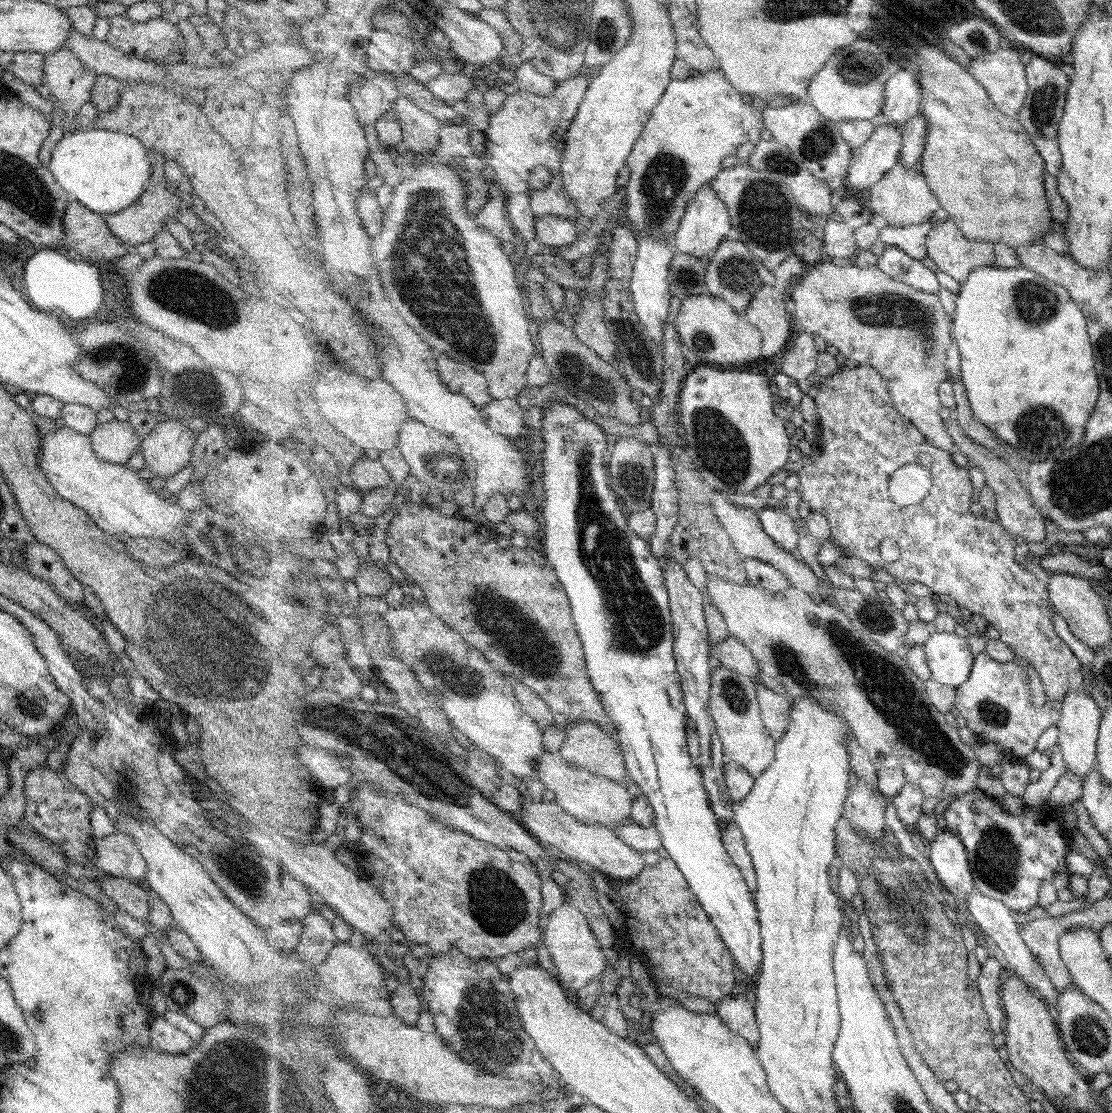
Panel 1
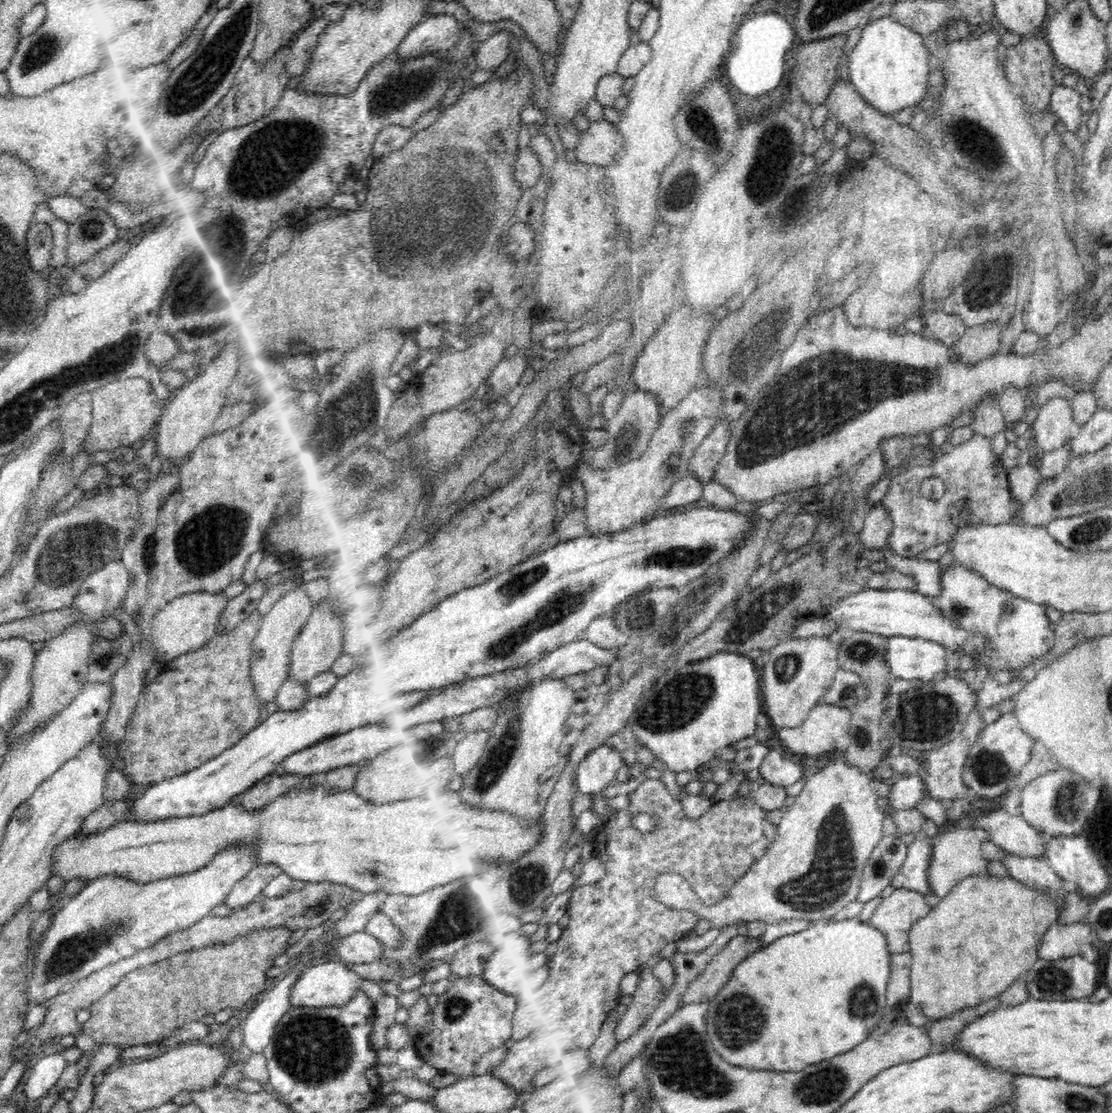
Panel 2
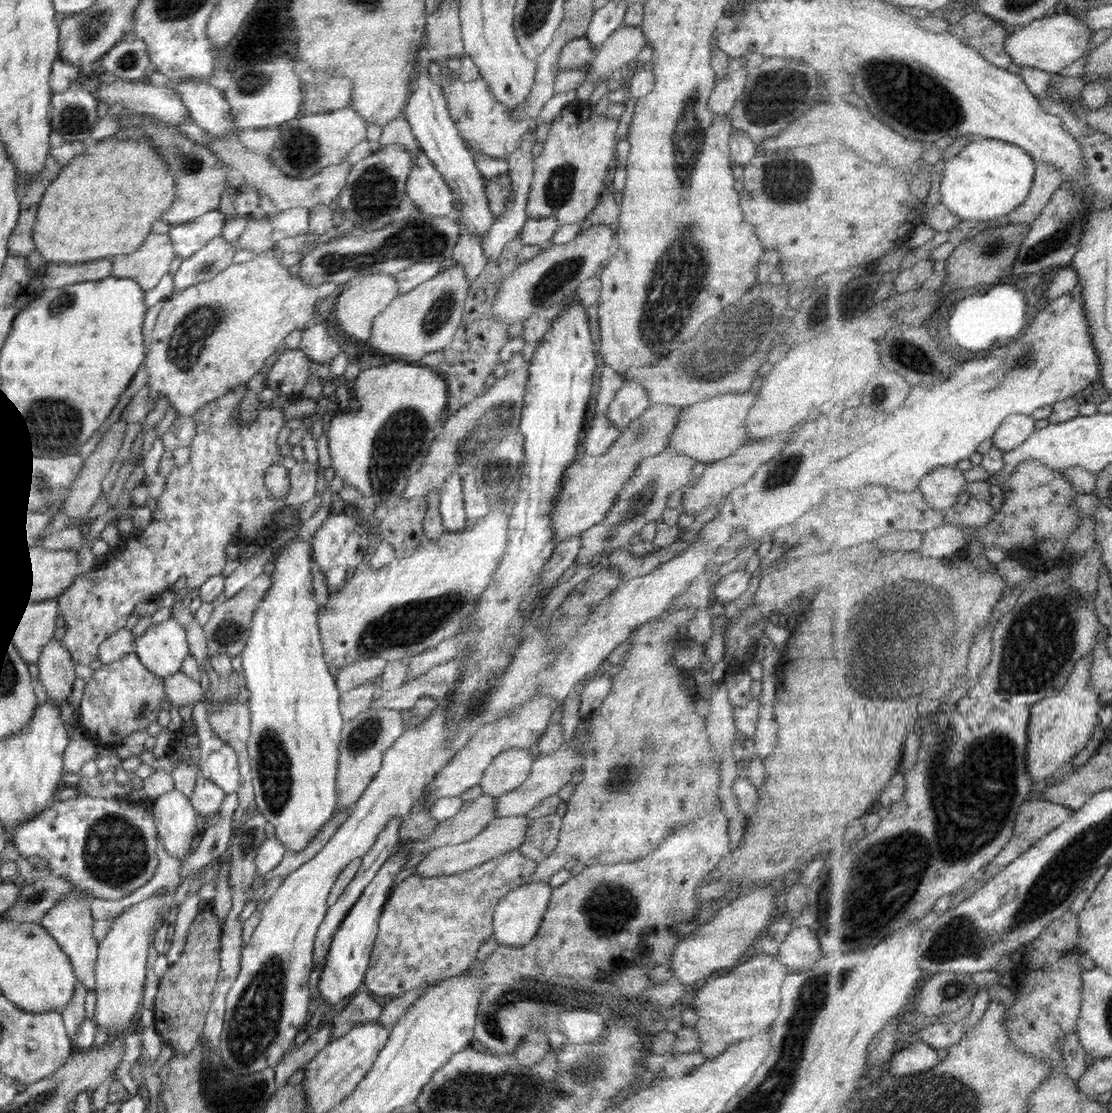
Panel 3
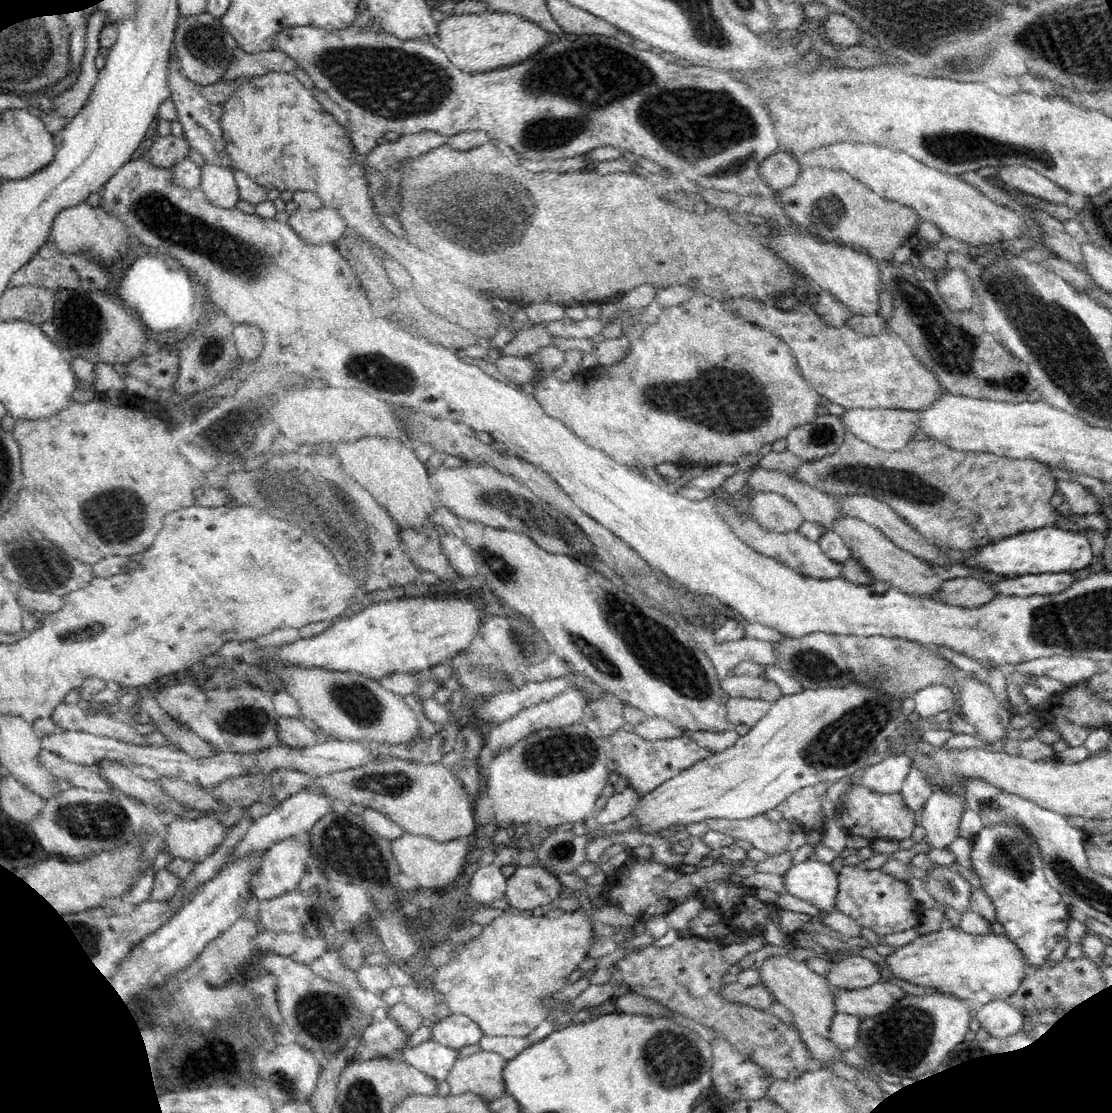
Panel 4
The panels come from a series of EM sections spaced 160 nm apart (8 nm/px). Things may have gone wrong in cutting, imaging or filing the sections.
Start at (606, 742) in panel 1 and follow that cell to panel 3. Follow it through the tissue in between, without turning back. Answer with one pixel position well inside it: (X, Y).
(507, 770)

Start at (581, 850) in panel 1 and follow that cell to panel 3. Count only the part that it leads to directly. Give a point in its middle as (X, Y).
(504, 834)

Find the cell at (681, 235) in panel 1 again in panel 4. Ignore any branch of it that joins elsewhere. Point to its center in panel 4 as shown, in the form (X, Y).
(282, 868)

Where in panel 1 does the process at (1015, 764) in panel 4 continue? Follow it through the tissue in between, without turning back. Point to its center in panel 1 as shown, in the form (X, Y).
(1033, 1047)

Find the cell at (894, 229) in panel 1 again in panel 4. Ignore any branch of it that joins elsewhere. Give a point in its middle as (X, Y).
(429, 1058)

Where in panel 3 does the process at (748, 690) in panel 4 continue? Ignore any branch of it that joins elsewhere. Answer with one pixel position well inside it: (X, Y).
(351, 703)

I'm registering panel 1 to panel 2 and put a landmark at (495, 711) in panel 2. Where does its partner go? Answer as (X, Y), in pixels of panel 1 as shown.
(710, 632)

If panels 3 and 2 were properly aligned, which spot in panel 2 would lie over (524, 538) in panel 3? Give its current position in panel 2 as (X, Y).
(577, 586)

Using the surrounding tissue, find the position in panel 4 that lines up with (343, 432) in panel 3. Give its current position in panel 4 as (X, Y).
(562, 809)

